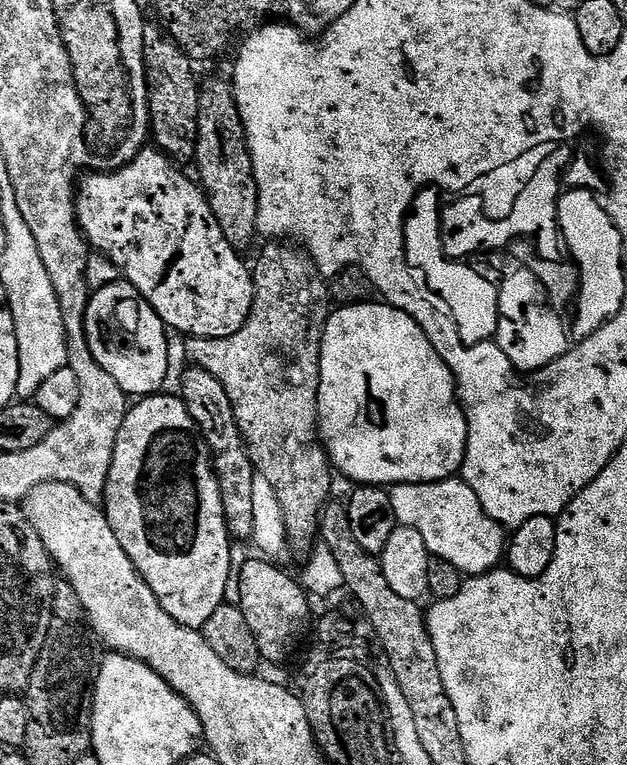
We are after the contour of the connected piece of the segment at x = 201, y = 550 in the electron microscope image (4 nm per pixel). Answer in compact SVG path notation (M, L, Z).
M164 395L137 399L129 407L114 446L112 469L106 485L106 515L118 542L144 581L159 596L160 605L178 623L200 630L210 614L225 603L228 579L234 576L232 548L224 544L224 535L227 537L230 529L224 518L224 497L220 495L219 483L213 473L212 476L208 473L200 453L201 425L179 395Z

